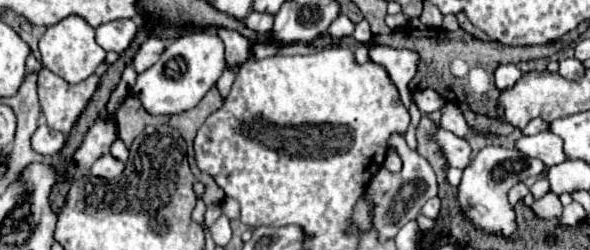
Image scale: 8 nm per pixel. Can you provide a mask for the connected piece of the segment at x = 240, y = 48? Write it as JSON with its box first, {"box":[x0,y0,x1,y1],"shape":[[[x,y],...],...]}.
{"box":[198,27,250,65],"shape":[[[198,27],[204,31],[214,31],[216,35],[222,37],[225,46],[225,59],[227,65],[240,65],[248,59],[248,49],[250,43],[248,39],[244,39],[244,35],[240,35],[238,31],[228,31],[224,27]]]}

